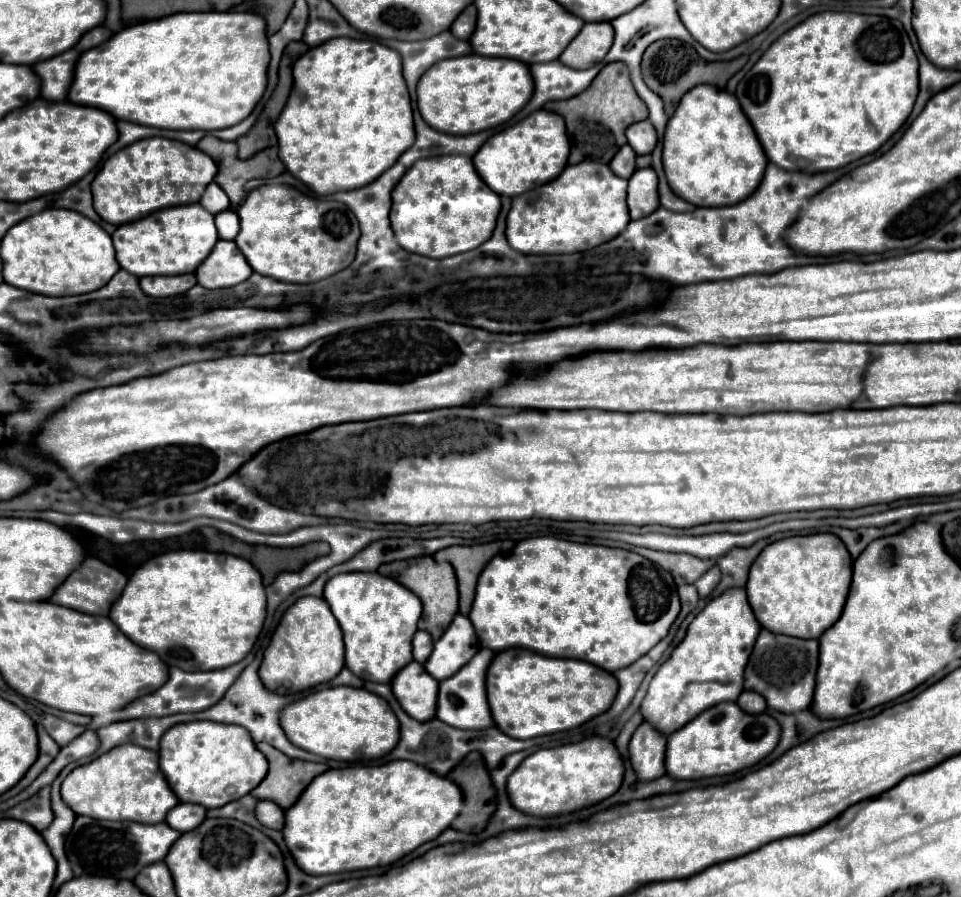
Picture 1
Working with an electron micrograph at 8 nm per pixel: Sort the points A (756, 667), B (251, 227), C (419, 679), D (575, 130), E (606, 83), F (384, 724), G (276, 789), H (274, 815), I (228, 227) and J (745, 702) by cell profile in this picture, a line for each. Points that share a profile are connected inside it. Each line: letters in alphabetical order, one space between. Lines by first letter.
A
B
C
D E
F
G
H
I
J

